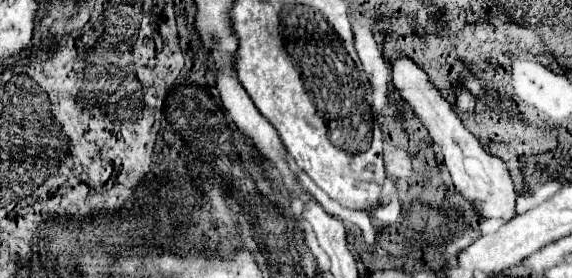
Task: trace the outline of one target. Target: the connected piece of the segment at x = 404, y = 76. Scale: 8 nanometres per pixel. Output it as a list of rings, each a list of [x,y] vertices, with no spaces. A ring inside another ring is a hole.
[[[397,53],[389,59],[391,65],[391,83],[401,99],[411,107],[415,117],[423,123],[429,131],[435,145],[441,147],[445,157],[445,165],[451,173],[453,185],[463,193],[467,201],[471,201],[483,217],[497,217],[497,219],[511,219],[515,215],[515,185],[505,169],[505,163],[485,151],[485,145],[465,129],[461,119],[455,115],[451,103],[439,93],[439,89],[431,83],[429,75],[405,53]]]

